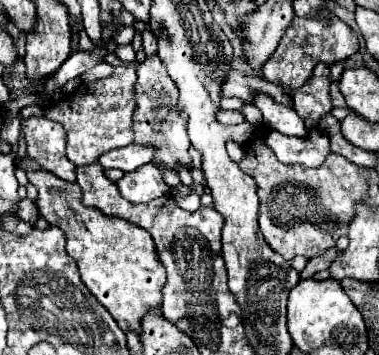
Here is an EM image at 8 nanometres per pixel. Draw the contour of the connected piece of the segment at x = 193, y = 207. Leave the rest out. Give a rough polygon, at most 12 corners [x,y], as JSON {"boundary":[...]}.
{"boundary":[[175,196],[178,206],[194,212],[201,207],[200,196]]}

